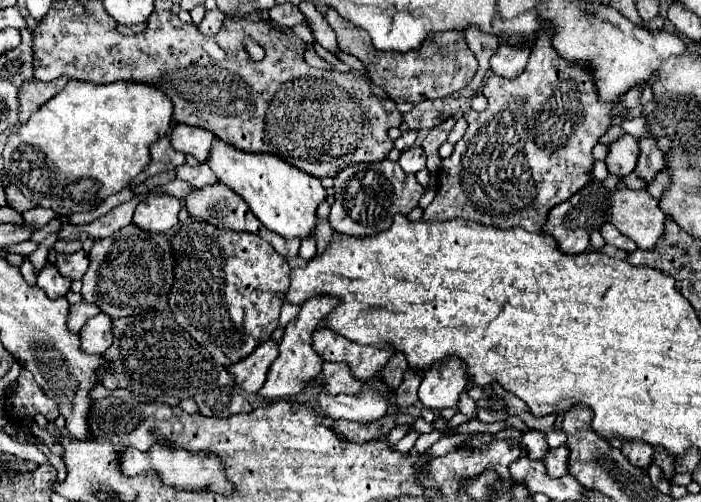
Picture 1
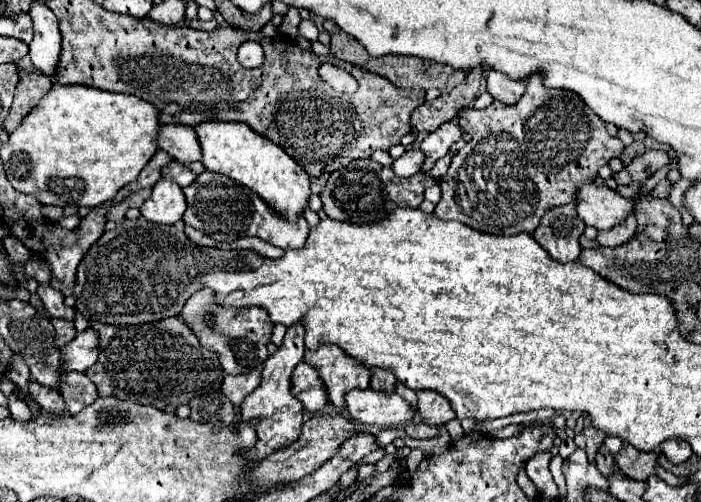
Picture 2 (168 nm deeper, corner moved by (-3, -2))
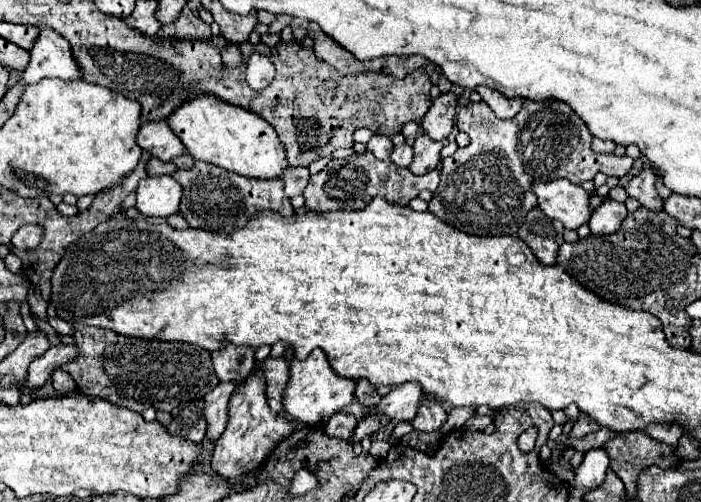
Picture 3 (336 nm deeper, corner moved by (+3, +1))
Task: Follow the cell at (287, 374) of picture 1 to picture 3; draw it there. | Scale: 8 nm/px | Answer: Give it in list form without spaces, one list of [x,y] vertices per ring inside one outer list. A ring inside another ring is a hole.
[[[258,369],[248,381],[244,381],[236,393],[230,399],[228,405],[228,425],[222,437],[216,441],[216,451],[212,455],[212,469],[224,479],[236,479],[240,475],[250,473],[258,465],[264,463],[264,459],[270,455],[272,447],[276,447],[284,435],[290,435],[294,431],[292,423],[284,419],[282,415],[276,415],[266,407],[266,395],[262,395],[262,375],[258,375]]]

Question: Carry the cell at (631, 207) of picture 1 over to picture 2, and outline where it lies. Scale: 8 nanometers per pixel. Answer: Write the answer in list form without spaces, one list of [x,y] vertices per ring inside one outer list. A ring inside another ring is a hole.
[[[588,184],[578,190],[576,206],[586,226],[594,226],[598,230],[610,230],[634,214],[632,198],[624,198],[616,190],[596,184]]]

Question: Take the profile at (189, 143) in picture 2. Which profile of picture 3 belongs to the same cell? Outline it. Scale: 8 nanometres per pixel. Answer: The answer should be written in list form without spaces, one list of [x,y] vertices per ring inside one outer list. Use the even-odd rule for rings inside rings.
[[[166,121],[144,123],[136,135],[136,143],[142,147],[142,151],[148,151],[160,161],[170,161],[172,157],[184,153],[182,141],[170,131]]]

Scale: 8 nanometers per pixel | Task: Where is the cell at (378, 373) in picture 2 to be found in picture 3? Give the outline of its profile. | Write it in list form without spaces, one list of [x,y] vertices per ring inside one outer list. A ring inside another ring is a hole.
[[[366,379],[358,381],[354,397],[358,399],[358,403],[362,407],[374,407],[374,405],[380,403],[380,395],[376,393],[376,387],[370,387],[370,383],[366,383]]]

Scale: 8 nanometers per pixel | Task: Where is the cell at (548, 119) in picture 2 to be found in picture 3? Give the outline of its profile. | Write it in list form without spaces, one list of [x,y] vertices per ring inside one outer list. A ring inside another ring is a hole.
[[[484,101],[480,103],[466,103],[458,109],[456,125],[470,137],[470,145],[458,149],[452,157],[442,161],[442,181],[438,191],[432,195],[428,203],[428,211],[440,217],[444,223],[452,225],[458,231],[470,235],[516,235],[518,227],[524,223],[526,213],[536,205],[534,193],[530,187],[540,181],[548,179],[568,179],[572,183],[582,183],[594,179],[598,171],[606,173],[608,177],[624,177],[630,169],[634,159],[632,157],[616,157],[616,155],[600,155],[590,149],[592,135],[586,131],[586,125],[566,103],[558,101],[524,101],[522,111],[514,119],[498,119]]]

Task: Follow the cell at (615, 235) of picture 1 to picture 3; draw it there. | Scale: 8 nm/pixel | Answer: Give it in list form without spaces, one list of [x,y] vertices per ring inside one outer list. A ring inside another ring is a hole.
[[[606,197],[606,201],[594,209],[590,221],[588,221],[588,227],[594,235],[610,235],[614,233],[614,229],[618,229],[622,225],[626,217],[626,207],[624,203],[618,203],[618,201],[612,201],[610,197]]]

